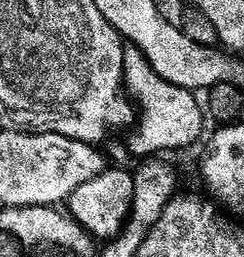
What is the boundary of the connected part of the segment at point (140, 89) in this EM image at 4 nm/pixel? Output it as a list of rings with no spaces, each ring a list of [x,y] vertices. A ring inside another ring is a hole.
[[[132,49],[129,52],[129,55],[127,52],[122,59],[122,83],[126,91],[128,87],[133,101],[136,102],[137,109],[140,110],[140,121],[137,123],[135,131],[124,141],[130,154],[135,158],[145,159],[161,153],[168,153],[164,151],[184,149],[194,144],[204,129],[204,123],[206,124],[206,112],[201,100],[197,96],[195,99],[189,88],[170,85],[170,81],[158,77],[158,73],[150,65],[148,56],[143,55],[138,49]]]

